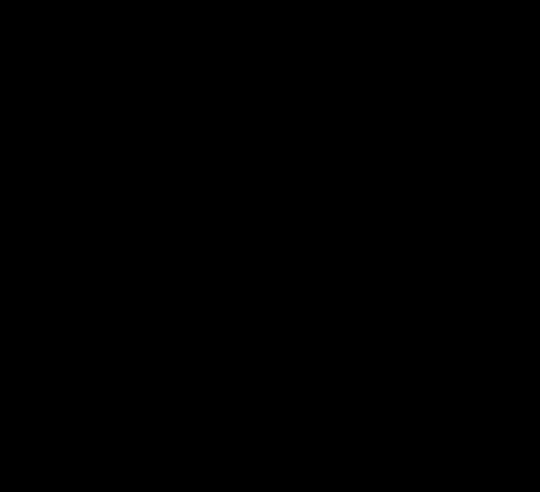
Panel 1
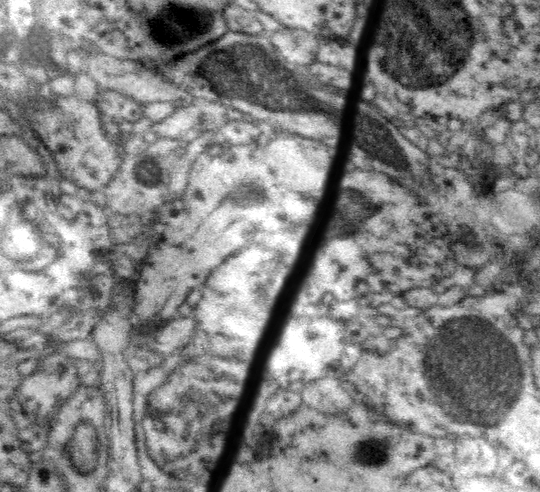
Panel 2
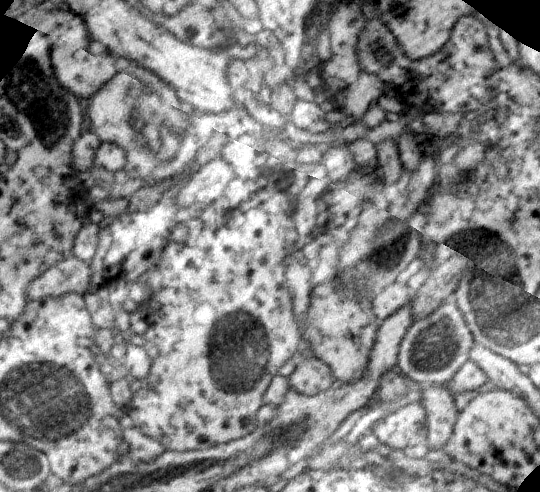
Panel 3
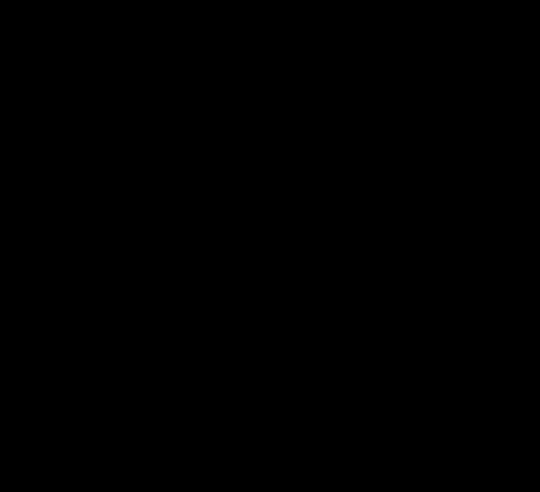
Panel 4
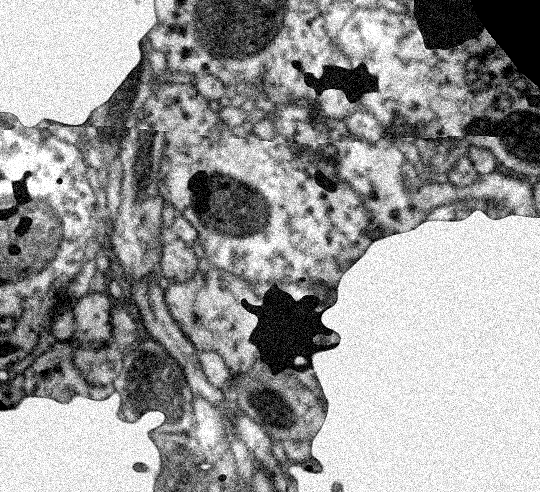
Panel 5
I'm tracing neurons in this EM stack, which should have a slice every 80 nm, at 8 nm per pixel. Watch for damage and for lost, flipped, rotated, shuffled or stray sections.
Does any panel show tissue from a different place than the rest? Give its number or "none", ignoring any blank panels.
none

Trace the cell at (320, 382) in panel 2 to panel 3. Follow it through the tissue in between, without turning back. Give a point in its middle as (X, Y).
(72, 274)

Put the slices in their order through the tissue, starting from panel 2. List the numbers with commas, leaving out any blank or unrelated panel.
2, 5, 3

